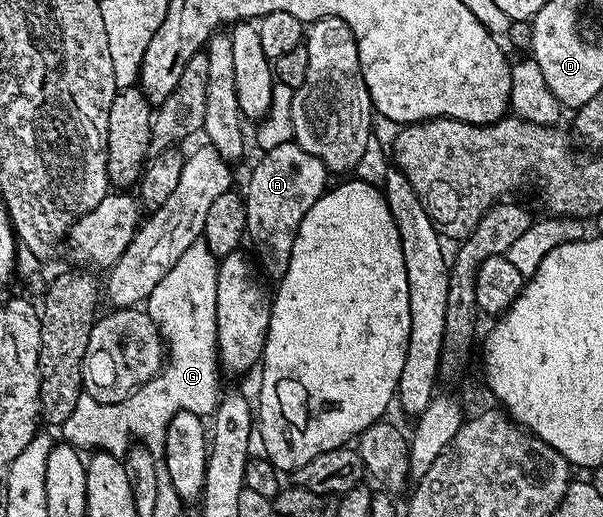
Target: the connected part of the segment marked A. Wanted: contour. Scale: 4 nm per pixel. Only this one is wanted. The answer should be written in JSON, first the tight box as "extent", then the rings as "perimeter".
{"extent":[244,140,328,283],"perimeter":[[[295,140],[265,150],[261,156],[262,162],[251,171],[250,182],[244,192],[246,229],[249,240],[260,245],[258,261],[263,274],[277,283],[287,273],[292,244],[304,215],[308,215],[312,203],[327,192],[328,170],[320,159],[316,159],[316,155],[308,155],[308,151],[304,151],[304,147],[300,147]]]}

